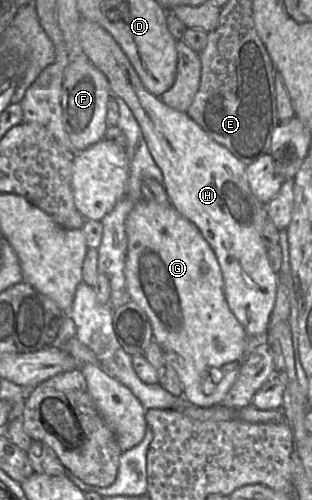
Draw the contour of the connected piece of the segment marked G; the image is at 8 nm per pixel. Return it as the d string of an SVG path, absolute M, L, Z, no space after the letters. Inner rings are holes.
M141 199L130 211L125 229L128 238L125 265L128 295L146 312L153 340L177 372L184 398L198 407L219 405L234 384L252 347L252 340L227 304L223 275L214 251L199 229L172 204Z

